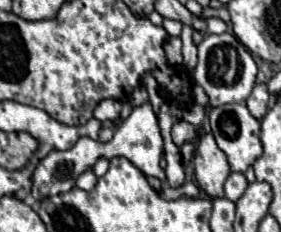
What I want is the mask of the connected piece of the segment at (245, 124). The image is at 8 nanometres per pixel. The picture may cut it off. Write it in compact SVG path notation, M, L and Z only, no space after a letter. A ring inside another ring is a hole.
M244 104L212 108L208 120L216 144L226 154L232 172L246 172L262 154L260 122L252 118Z

